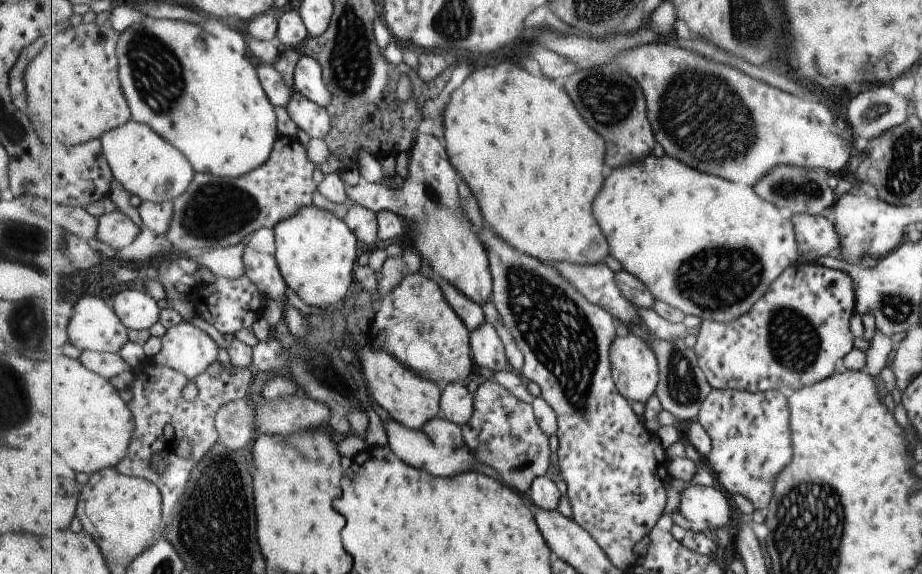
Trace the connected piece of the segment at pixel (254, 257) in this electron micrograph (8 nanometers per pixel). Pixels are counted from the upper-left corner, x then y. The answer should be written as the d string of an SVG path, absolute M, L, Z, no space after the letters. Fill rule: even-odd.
M245 247L244 265L246 270L245 274L258 286L258 289L263 294L266 294L271 299L283 301L284 303L287 302L285 290L287 290L288 284L278 267L278 260L275 254L261 253L257 252L255 248Z

